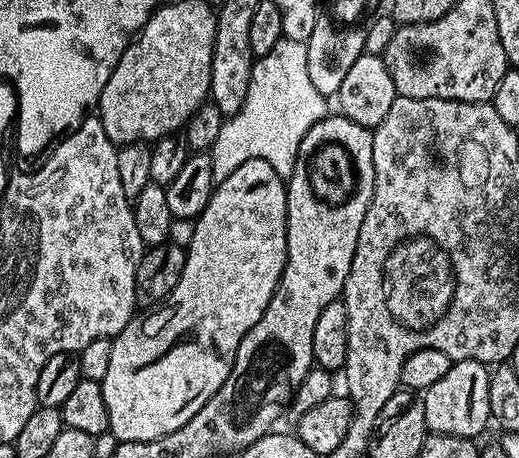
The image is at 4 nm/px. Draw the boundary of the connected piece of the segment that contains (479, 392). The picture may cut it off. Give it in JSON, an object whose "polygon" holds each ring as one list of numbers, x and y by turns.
{"polygon":[[476,360,451,362,448,373,422,394,427,431,444,436,477,439,478,434,484,433,486,425,490,426,492,422,488,400,489,384,490,370,487,363]]}

